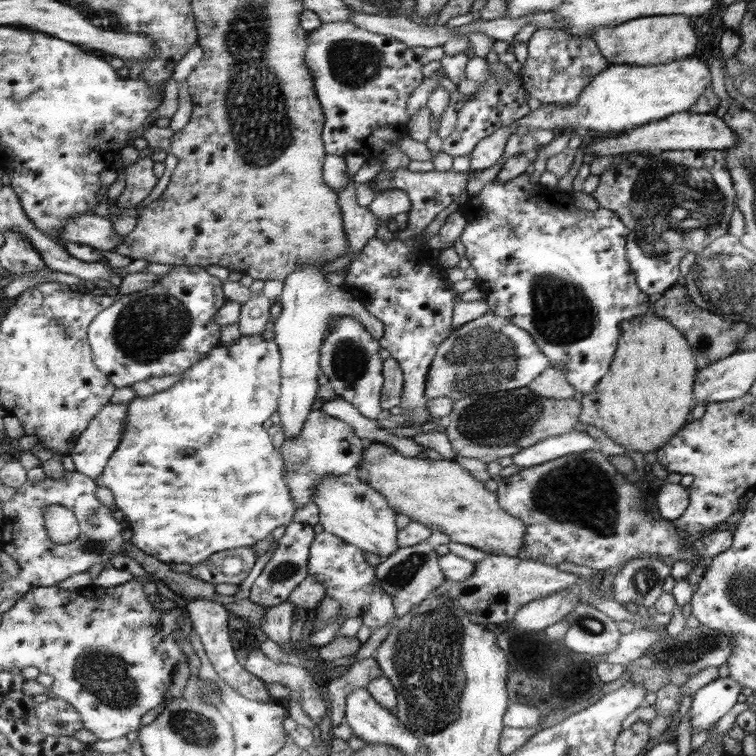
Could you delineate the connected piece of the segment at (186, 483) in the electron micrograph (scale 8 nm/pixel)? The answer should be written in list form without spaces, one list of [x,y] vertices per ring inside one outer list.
[[[271,334],[242,335],[233,345],[218,345],[204,358],[194,363],[188,371],[181,374],[180,380],[164,392],[155,395],[136,397],[128,403],[129,418],[125,434],[105,470],[95,480],[102,488],[111,490],[117,510],[122,512],[124,522],[133,531],[131,542],[137,549],[166,564],[200,564],[214,553],[232,552],[233,548],[252,547],[261,540],[269,538],[278,526],[287,526],[295,515],[297,506],[286,480],[286,464],[280,452],[272,446],[268,430],[262,426],[276,410],[280,410],[278,397],[281,393],[281,351]]]

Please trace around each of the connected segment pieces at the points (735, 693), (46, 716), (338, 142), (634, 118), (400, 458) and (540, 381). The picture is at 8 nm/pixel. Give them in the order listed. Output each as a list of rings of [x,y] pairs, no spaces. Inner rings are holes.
[[[730,676],[727,678],[718,678],[703,688],[700,688],[700,690],[696,692],[696,695],[694,695],[693,704],[689,708],[692,713],[692,715],[690,715],[690,724],[693,730],[708,731],[714,723],[717,723],[720,718],[728,714],[728,712],[738,704],[741,691],[742,686],[740,686],[736,680],[732,680]]]
[[[57,697],[38,703],[39,729],[47,735],[72,736],[83,728],[83,722],[77,710],[66,701]]]
[[[342,21],[322,23],[320,28],[309,33],[306,62],[313,73],[317,97],[324,111],[322,142],[326,155],[344,156],[346,152],[356,152],[366,161],[382,161],[382,171],[408,168],[412,159],[396,146],[396,141],[407,136],[411,117],[407,111],[408,98],[424,80],[418,55],[396,37],[373,33],[350,21]]]
[[[691,56],[668,64],[657,64],[652,66],[638,66],[631,64],[609,65],[598,76],[590,81],[590,84],[582,91],[573,104],[541,104],[538,109],[530,111],[528,115],[512,124],[512,134],[517,132],[533,132],[538,129],[553,131],[555,128],[567,131],[573,127],[583,127],[589,131],[607,134],[619,134],[628,132],[635,127],[640,127],[655,120],[665,119],[667,116],[684,112],[693,108],[699,98],[711,86],[710,69],[706,61],[698,56]]]
[[[384,443],[365,447],[364,458],[353,474],[387,500],[396,514],[404,514],[414,522],[426,524],[433,531],[449,536],[449,540],[471,546],[490,555],[521,556],[525,543],[525,524],[501,507],[497,493],[490,492],[482,481],[472,476],[455,460],[432,456],[407,457]]]
[[[552,366],[545,368],[545,371],[527,387],[538,396],[554,397],[558,400],[571,399],[576,394],[574,386],[568,382],[566,375]]]

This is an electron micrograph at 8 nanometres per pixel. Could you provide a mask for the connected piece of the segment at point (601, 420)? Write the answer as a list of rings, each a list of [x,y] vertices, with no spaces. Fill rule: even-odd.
[[[652,310],[630,321],[622,321],[620,326],[621,335],[609,371],[590,394],[583,396],[580,421],[585,425],[596,426],[616,444],[644,455],[669,444],[671,438],[682,430],[682,426],[690,422],[698,371],[696,354],[684,333],[670,321],[656,316]]]

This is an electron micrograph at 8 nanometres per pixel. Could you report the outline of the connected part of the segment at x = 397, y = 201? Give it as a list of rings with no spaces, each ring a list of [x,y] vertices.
[[[392,190],[382,192],[375,196],[372,204],[367,207],[372,210],[374,217],[378,219],[376,236],[390,241],[394,233],[388,229],[388,223],[400,213],[409,213],[411,202],[404,192]]]

